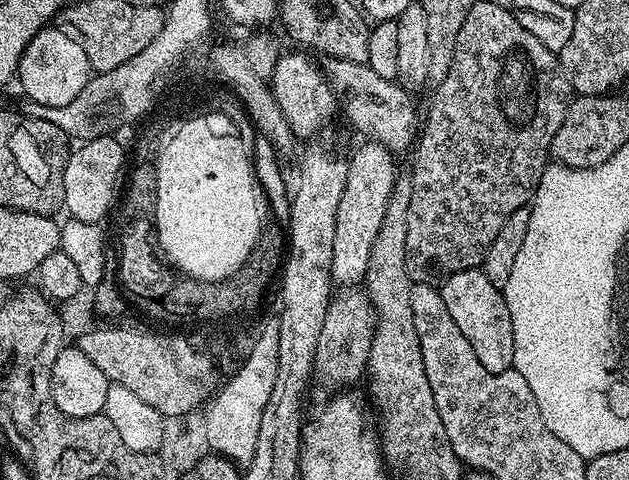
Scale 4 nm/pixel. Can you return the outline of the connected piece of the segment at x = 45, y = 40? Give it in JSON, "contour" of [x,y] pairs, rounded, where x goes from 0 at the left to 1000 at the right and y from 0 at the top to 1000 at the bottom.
{"contour":[[[86,52],[70,56],[56,71],[30,123],[25,160],[40,198],[49,213],[79,219],[110,217],[135,183],[145,165],[146,146],[126,92],[107,77]]]}

